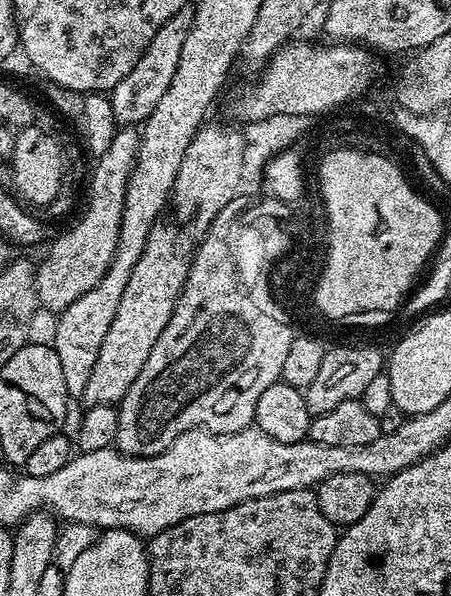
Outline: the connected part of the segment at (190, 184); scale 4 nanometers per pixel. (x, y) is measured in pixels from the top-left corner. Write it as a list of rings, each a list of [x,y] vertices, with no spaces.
[[[206,123],[191,139],[183,163],[179,163],[179,175],[173,184],[171,205],[177,208],[176,220],[194,239],[205,236],[220,213],[238,200],[236,191],[243,166],[244,135],[240,128]]]

